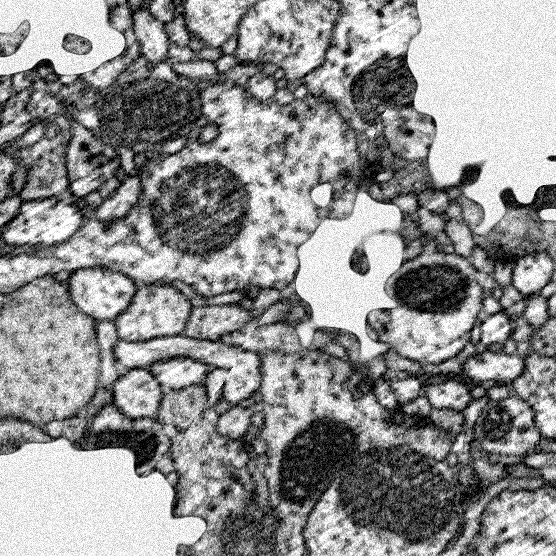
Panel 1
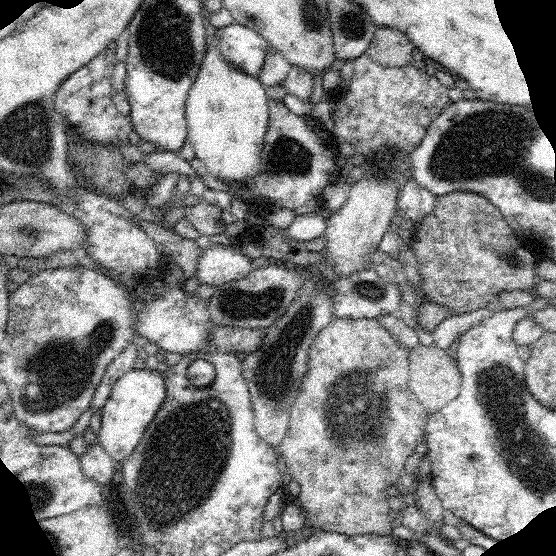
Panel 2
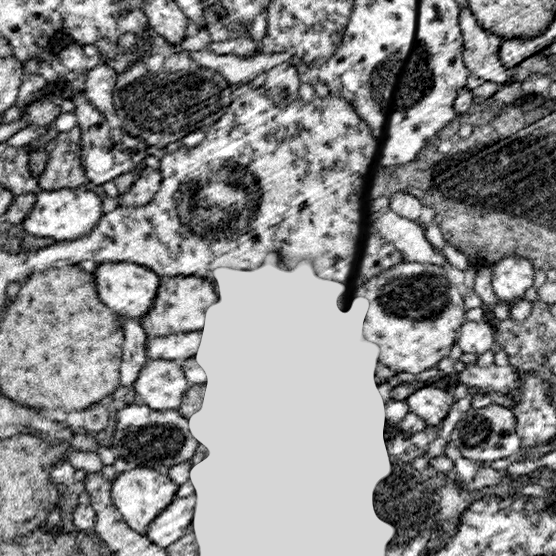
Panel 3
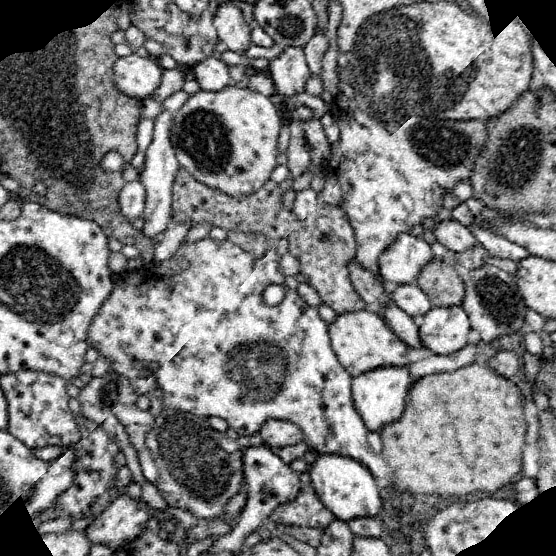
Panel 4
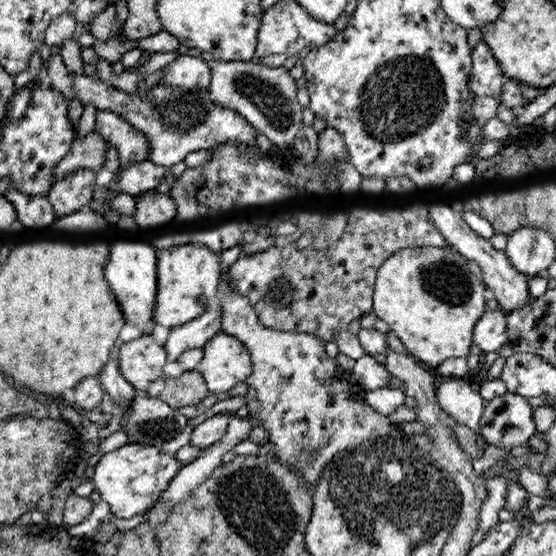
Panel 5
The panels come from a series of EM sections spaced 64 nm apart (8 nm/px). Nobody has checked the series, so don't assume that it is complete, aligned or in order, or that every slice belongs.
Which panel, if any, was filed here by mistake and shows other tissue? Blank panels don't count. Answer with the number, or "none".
2

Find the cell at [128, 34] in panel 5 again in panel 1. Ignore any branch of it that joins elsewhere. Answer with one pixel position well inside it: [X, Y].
[152, 37]

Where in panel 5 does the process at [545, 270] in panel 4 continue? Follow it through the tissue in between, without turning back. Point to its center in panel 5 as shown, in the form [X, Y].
[131, 479]

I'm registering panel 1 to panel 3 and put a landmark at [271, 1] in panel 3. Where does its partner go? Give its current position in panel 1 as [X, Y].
[249, 9]

